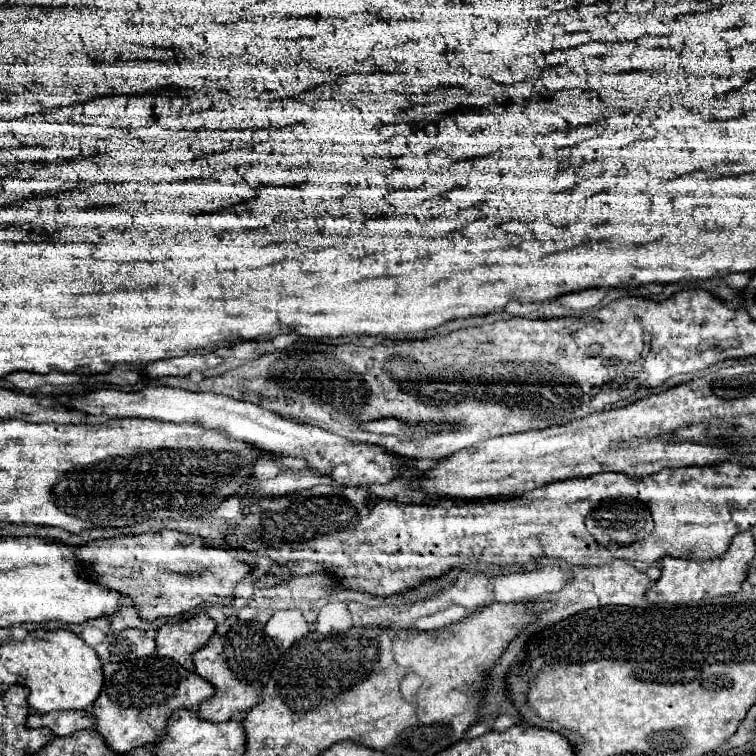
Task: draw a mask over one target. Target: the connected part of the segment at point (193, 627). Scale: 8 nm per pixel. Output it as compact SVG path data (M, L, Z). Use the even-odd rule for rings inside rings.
M198 613L196 617L180 623L166 623L158 629L156 635L158 655L170 657L184 669L194 671L192 655L210 641L214 629L216 623L206 613Z

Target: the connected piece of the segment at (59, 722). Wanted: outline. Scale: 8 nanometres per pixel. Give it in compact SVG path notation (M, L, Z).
M52 711L48 715L32 713L28 717L28 727L50 727L56 735L72 735L82 729L92 729L96 717L90 711Z

